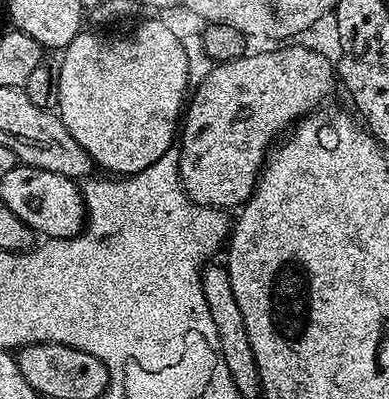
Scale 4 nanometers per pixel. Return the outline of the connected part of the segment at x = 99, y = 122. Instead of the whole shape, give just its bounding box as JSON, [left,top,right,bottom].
[56,21,188,175]

